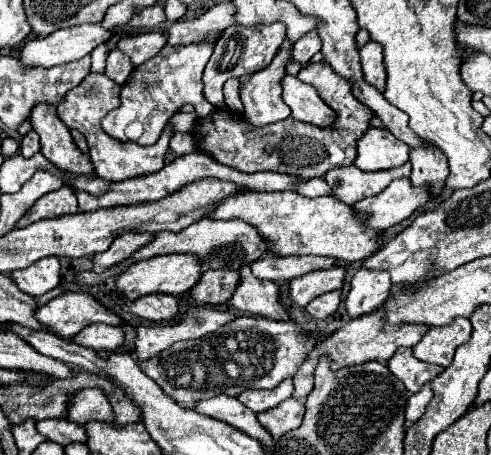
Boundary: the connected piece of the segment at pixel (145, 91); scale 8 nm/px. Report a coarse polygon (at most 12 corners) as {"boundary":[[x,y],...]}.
{"boundary":[[213,42],[165,46],[137,66],[103,118],[119,142],[155,144],[169,118],[203,96]]}

